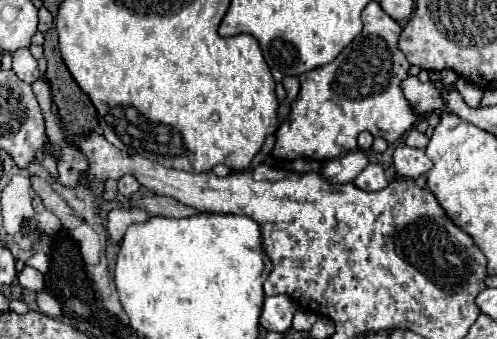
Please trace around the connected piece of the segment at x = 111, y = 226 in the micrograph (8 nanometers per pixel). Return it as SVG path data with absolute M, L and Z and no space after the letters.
M115 208L107 214L107 232L113 244L119 244L125 236L125 230L131 224L141 224L151 218L149 212L143 212L143 208Z

